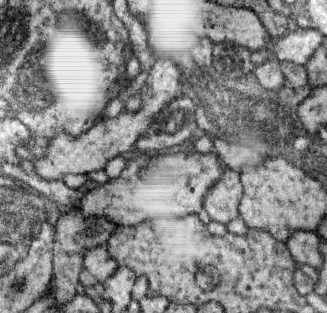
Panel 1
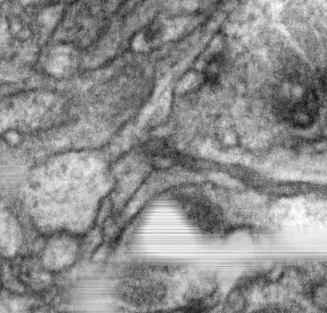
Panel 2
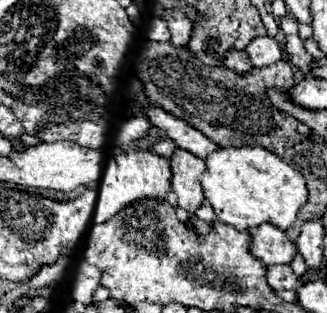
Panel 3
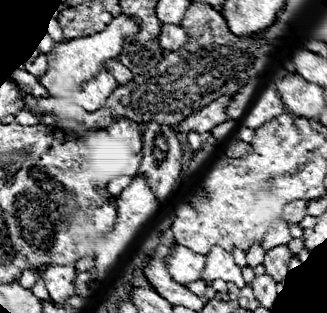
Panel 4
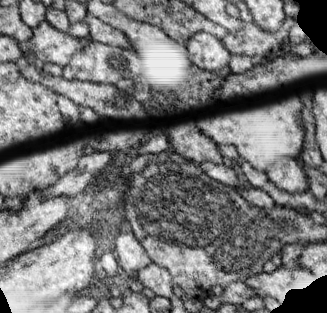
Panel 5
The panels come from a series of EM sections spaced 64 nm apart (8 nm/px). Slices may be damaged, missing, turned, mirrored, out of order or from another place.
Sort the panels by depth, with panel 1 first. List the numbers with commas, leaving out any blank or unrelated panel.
1, 4, 3, 2, 5

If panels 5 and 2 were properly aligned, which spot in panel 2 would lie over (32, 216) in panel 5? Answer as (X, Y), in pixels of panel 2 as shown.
(311, 164)

